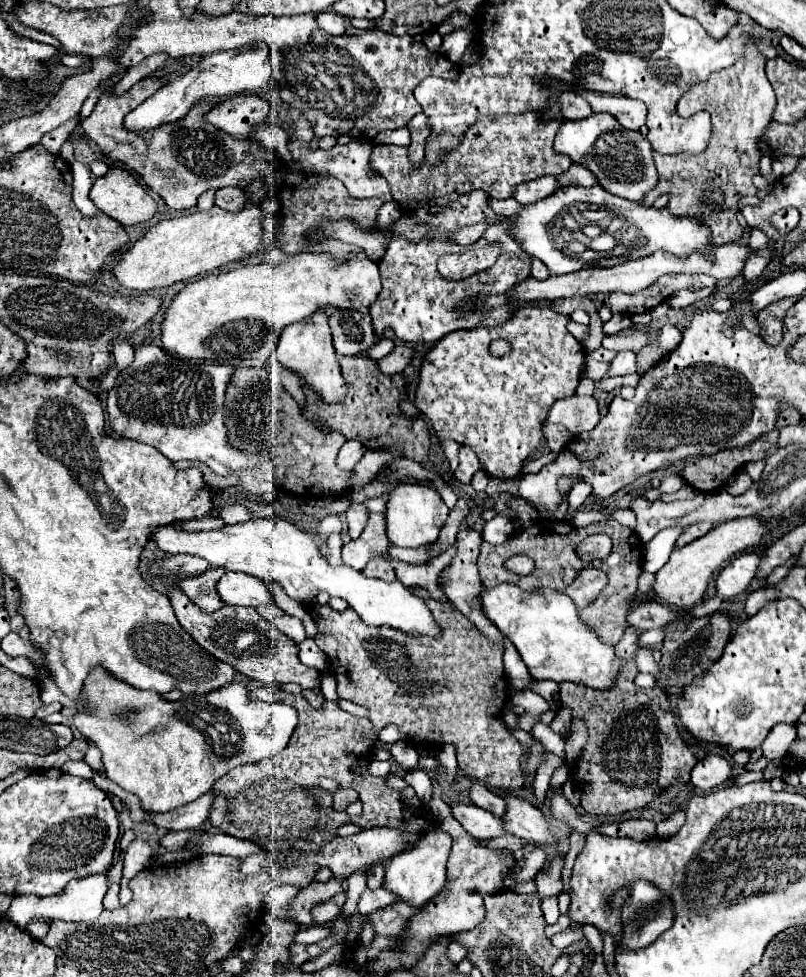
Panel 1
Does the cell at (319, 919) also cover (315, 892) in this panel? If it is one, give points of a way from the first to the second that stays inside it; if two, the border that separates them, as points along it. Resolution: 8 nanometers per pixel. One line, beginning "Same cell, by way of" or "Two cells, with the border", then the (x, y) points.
Two cells, with the border (313, 924), (312, 907), (322, 901), (331, 899), (334, 895), (338, 895), (338, 893), (345, 890)

